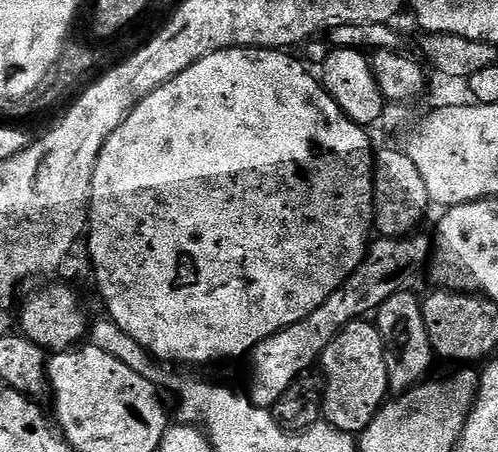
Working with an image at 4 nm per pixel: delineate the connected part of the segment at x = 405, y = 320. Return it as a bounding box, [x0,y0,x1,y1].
[375,288,435,395]

